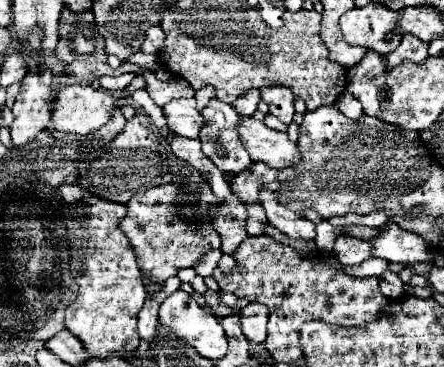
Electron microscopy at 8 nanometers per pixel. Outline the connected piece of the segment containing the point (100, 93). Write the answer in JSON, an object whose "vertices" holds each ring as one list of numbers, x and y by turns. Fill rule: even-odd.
{"vertices":[[68,85,56,95,54,129,64,133,88,135,110,123,118,99,114,91,94,85]]}

